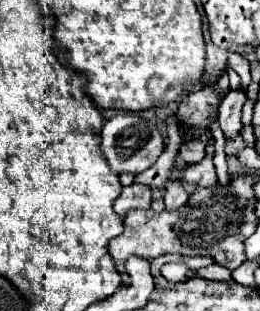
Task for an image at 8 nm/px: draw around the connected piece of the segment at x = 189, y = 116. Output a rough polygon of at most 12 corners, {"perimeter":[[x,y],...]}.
{"perimeter":[[224,69],[215,85],[193,91],[179,103],[177,119],[209,125],[217,95],[228,91]]}

